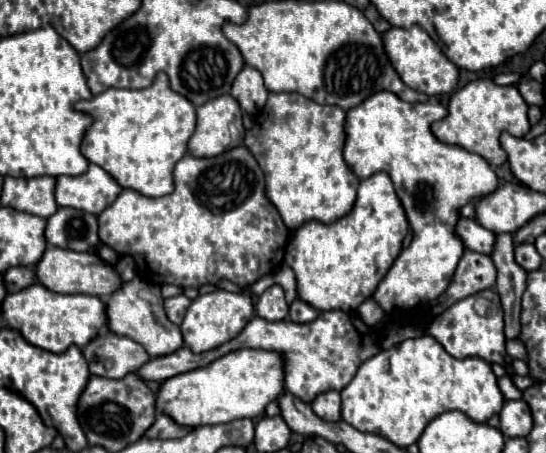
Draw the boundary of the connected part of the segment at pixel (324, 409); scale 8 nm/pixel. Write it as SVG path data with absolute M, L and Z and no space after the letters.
M325 391L317 395L311 403L313 411L325 421L339 421L341 419L341 397L339 391Z

